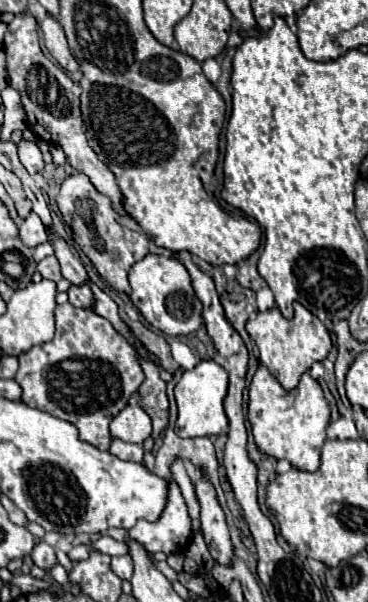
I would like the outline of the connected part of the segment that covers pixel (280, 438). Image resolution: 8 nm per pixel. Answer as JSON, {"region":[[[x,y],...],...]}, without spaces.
{"region":[[[259,366],[251,380],[247,418],[259,450],[277,460],[289,460],[299,470],[315,472],[319,468],[329,412],[331,408],[325,400],[323,388],[307,372],[301,376],[301,382],[295,390],[285,390],[265,366]]]}

